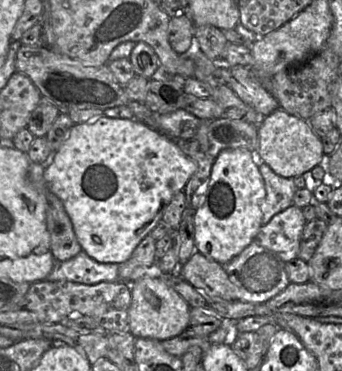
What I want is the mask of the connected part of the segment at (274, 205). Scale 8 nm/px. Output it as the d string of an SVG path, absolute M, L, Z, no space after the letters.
M256 149L251 151L252 160L259 168L266 189L266 197L263 202L263 218L261 221L262 226L264 226L276 214L293 205L293 198L297 187L294 184L293 178L286 178L276 174L264 163Z

